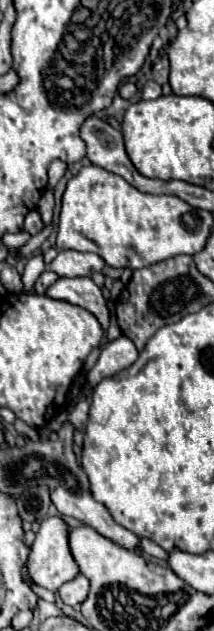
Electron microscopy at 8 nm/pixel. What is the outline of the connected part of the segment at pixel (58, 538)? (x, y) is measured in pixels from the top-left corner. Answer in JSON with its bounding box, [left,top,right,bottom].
[26,516,80,592]

